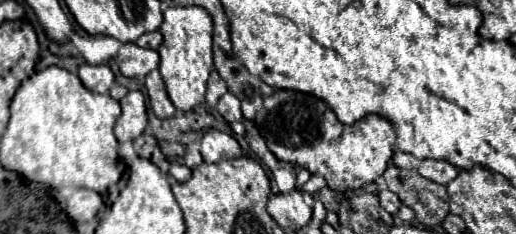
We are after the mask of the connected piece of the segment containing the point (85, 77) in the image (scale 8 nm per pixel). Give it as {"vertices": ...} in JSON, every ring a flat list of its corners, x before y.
{"vertices":[[81,64,77,76,81,78,81,82,87,90,93,90,93,92,99,92,99,94,107,94,109,88,115,82,115,76,113,76,111,68,105,66,105,64,99,64,99,66]]}

